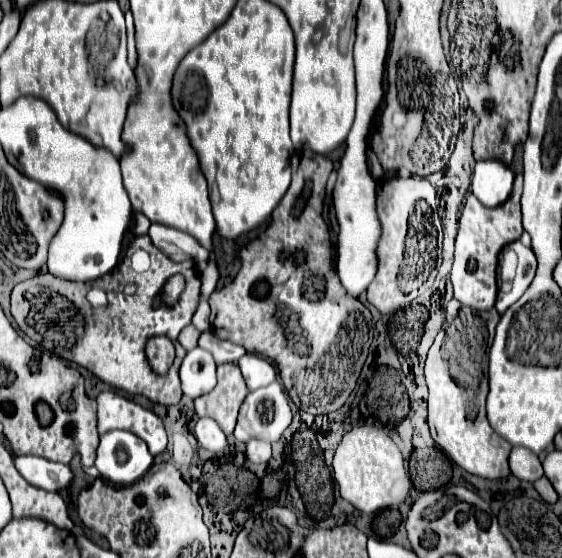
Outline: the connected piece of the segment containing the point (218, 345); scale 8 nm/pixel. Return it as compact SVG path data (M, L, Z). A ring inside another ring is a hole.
M201 334L199 346L205 348L205 350L209 350L213 354L213 358L215 358L217 364L237 362L245 354L243 346L237 346L237 344L229 342L229 340L221 340L215 334Z

